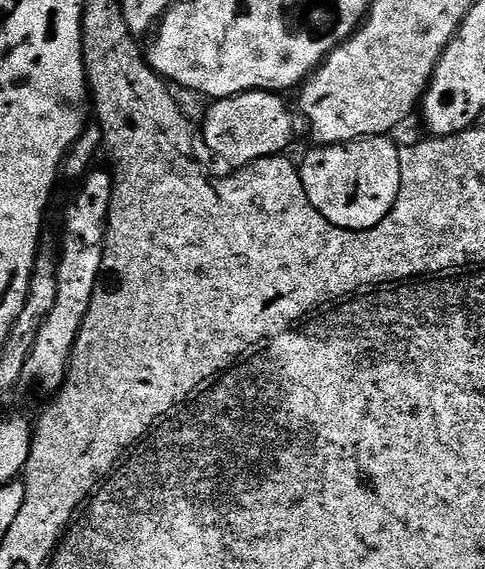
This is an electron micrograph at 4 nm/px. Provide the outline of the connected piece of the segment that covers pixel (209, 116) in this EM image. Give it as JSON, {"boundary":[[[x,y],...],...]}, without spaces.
{"boundary":[[[248,90],[230,98],[219,98],[205,114],[205,123],[199,134],[205,137],[205,146],[229,168],[250,166],[257,158],[281,156],[293,142],[294,111],[285,107],[280,93],[272,90]]]}

